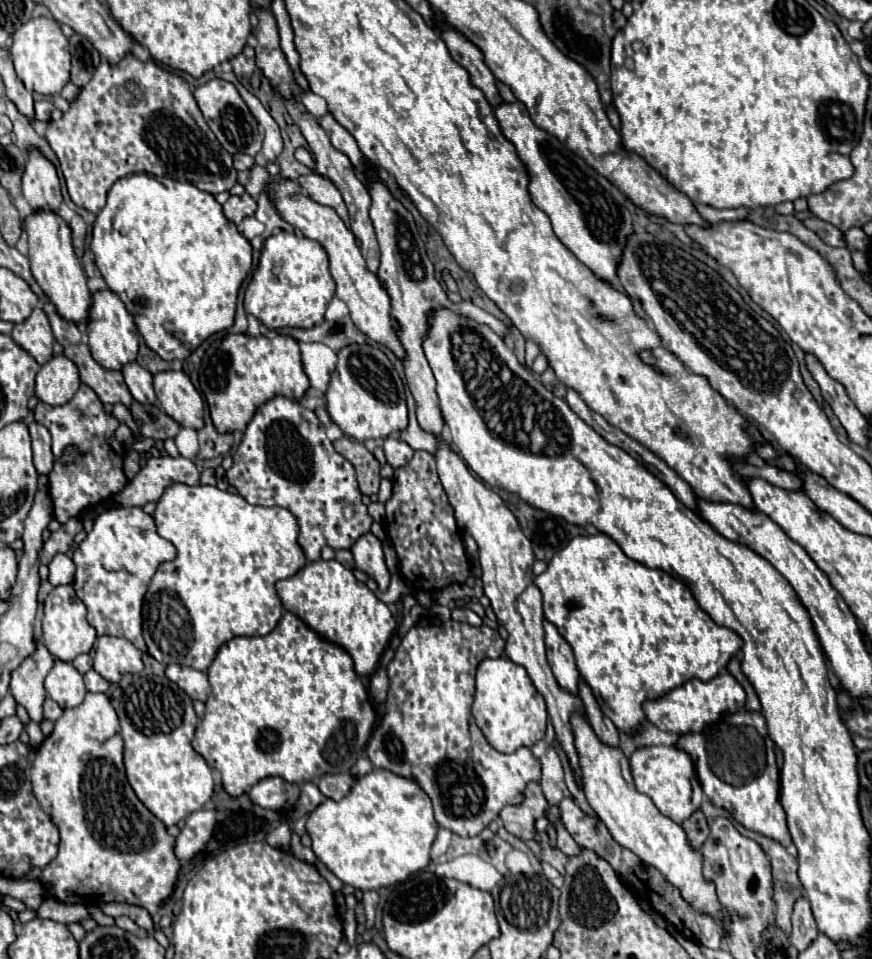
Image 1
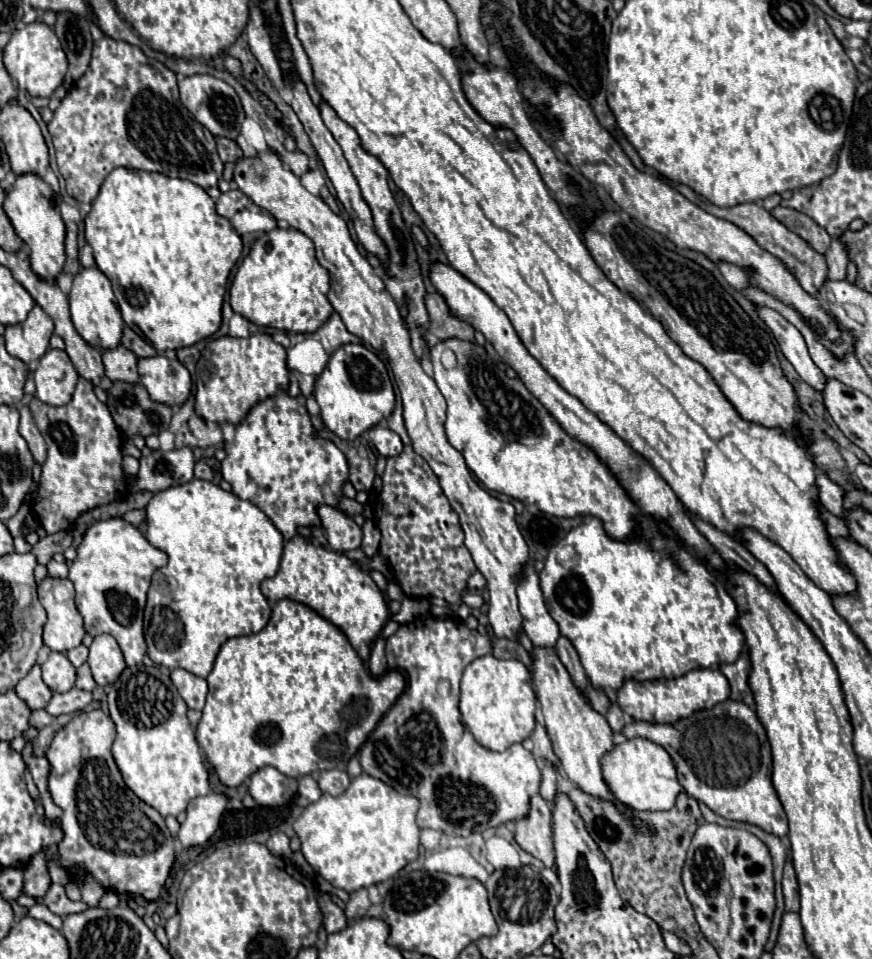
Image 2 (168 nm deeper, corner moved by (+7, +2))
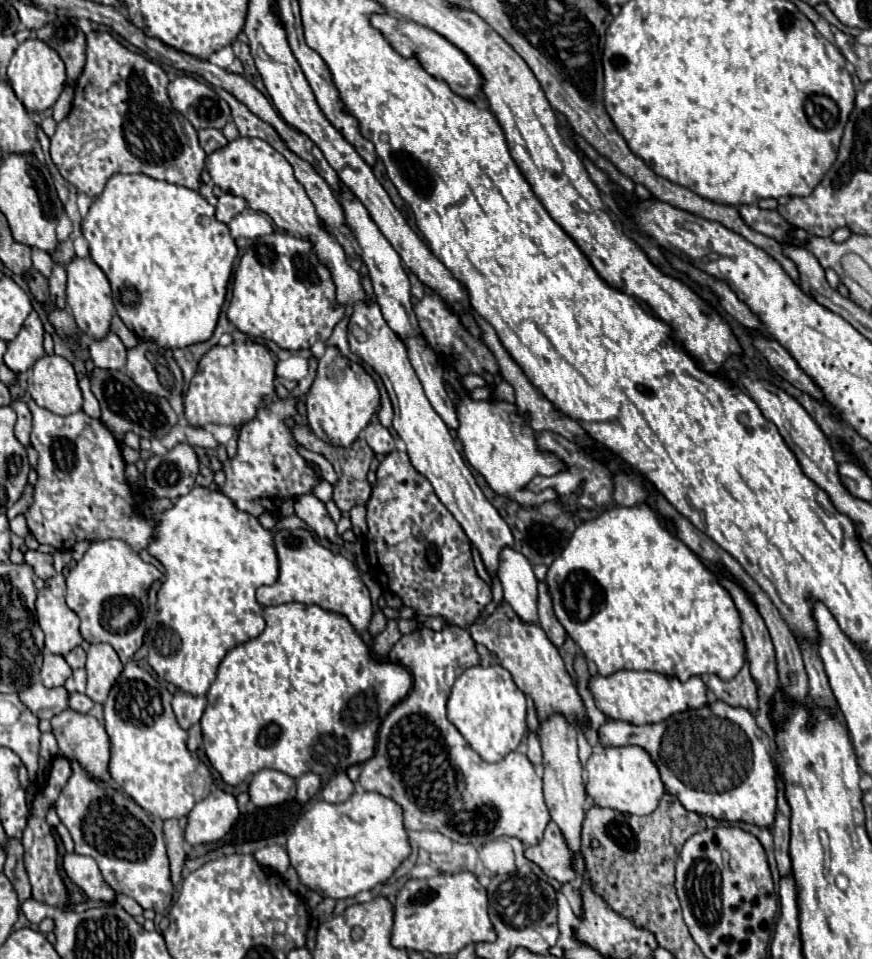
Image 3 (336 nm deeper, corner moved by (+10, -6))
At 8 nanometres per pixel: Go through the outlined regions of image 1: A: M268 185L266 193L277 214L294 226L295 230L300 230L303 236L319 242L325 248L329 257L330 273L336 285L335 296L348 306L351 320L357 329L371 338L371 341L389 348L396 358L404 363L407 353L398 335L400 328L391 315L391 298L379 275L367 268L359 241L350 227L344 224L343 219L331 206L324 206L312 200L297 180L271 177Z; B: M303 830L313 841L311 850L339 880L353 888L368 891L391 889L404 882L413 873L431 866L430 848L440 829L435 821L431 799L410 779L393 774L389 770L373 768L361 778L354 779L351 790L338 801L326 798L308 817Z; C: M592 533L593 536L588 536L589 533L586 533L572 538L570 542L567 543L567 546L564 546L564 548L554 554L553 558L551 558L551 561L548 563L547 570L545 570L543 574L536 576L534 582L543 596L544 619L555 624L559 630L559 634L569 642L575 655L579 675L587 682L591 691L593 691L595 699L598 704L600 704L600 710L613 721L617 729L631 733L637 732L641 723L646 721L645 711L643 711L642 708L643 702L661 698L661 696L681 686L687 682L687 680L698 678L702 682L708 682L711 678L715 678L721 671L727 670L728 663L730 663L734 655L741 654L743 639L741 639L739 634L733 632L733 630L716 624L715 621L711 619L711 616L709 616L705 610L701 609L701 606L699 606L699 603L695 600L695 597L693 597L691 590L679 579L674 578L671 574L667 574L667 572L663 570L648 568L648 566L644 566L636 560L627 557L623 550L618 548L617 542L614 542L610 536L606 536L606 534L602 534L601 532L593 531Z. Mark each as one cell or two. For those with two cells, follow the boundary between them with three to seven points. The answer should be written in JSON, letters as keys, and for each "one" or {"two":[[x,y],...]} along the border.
{"A":"one","B":"one","C":"one"}

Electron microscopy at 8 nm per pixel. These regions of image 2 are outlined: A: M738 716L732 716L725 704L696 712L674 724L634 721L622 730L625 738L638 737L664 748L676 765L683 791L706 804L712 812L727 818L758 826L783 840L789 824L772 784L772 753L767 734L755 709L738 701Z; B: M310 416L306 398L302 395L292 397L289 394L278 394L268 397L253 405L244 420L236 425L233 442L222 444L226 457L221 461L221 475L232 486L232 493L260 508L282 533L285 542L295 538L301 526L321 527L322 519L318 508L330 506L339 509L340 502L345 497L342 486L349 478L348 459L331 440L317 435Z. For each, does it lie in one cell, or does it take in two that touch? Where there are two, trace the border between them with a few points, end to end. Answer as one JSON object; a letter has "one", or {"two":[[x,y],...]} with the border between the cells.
{"A":"one","B":"one"}

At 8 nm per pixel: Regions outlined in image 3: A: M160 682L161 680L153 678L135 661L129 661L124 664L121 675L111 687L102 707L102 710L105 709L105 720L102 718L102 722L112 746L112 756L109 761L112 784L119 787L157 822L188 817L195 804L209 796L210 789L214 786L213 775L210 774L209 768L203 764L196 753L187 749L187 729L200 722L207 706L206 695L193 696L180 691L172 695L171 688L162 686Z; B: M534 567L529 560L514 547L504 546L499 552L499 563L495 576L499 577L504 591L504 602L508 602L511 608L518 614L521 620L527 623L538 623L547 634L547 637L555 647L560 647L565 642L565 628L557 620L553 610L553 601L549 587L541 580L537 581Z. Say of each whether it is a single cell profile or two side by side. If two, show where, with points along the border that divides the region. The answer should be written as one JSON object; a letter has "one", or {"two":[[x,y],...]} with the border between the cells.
{"A":{"two":[[174,695],[171,700],[173,715],[176,721],[186,730]]},"B":{"two":[[538,582],[536,584],[538,622]]}}

